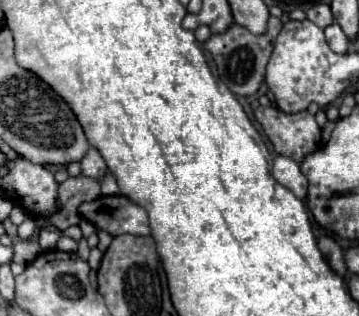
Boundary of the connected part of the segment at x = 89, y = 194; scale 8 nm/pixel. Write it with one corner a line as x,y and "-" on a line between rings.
78,175
78,177
68,177
58,191
58,205
60,211
46,217
46,219
36,219
36,225
46,225
52,223
56,225
60,231
78,225
80,221
80,213
78,213
78,205
82,201
94,201
100,195
100,181
98,179
88,179
86,175

